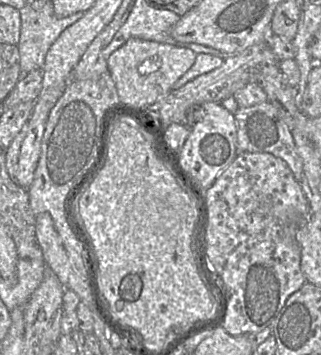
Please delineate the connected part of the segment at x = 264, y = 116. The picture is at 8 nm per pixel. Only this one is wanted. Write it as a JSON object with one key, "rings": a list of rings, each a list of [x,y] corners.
{"rings":[[[268,101],[250,107],[239,107],[234,113],[236,122],[237,153],[265,152],[284,160],[300,182],[303,175],[303,162],[296,151],[293,134],[280,117],[279,111]]]}

